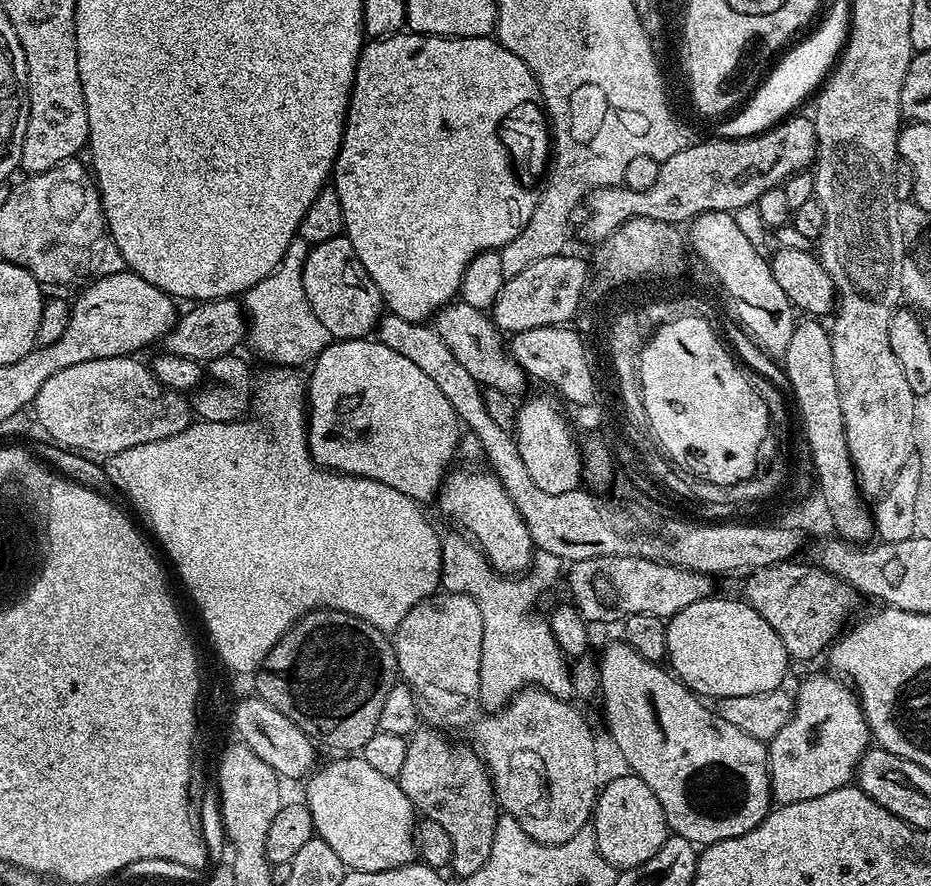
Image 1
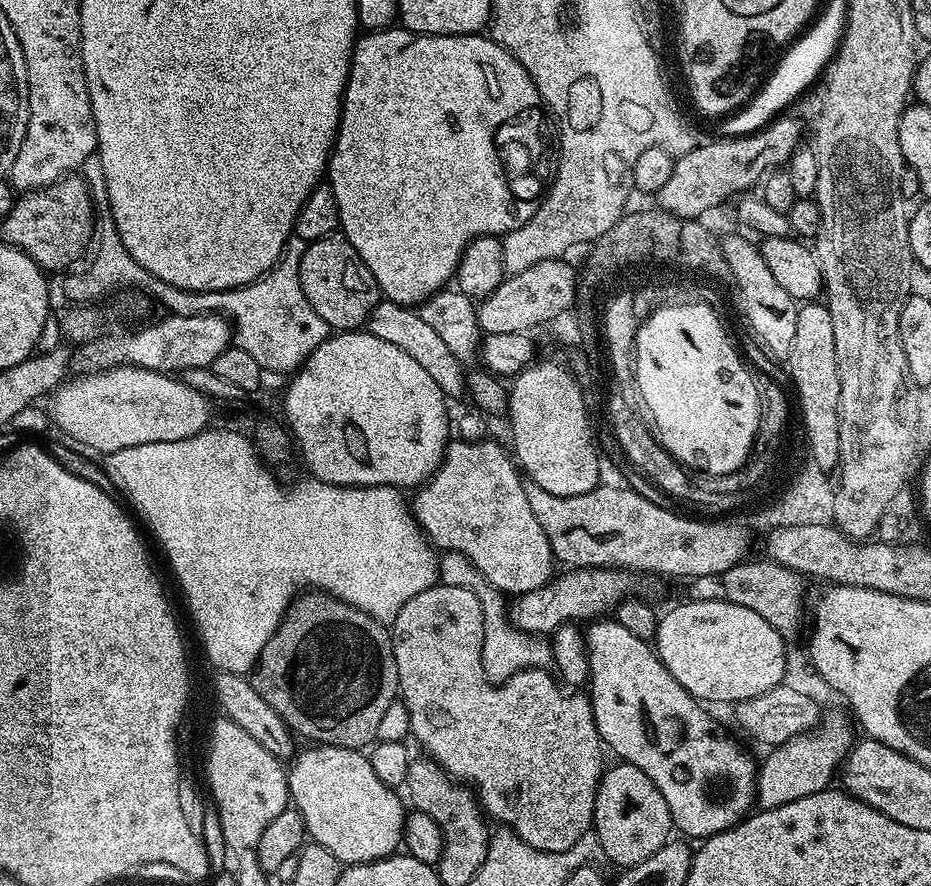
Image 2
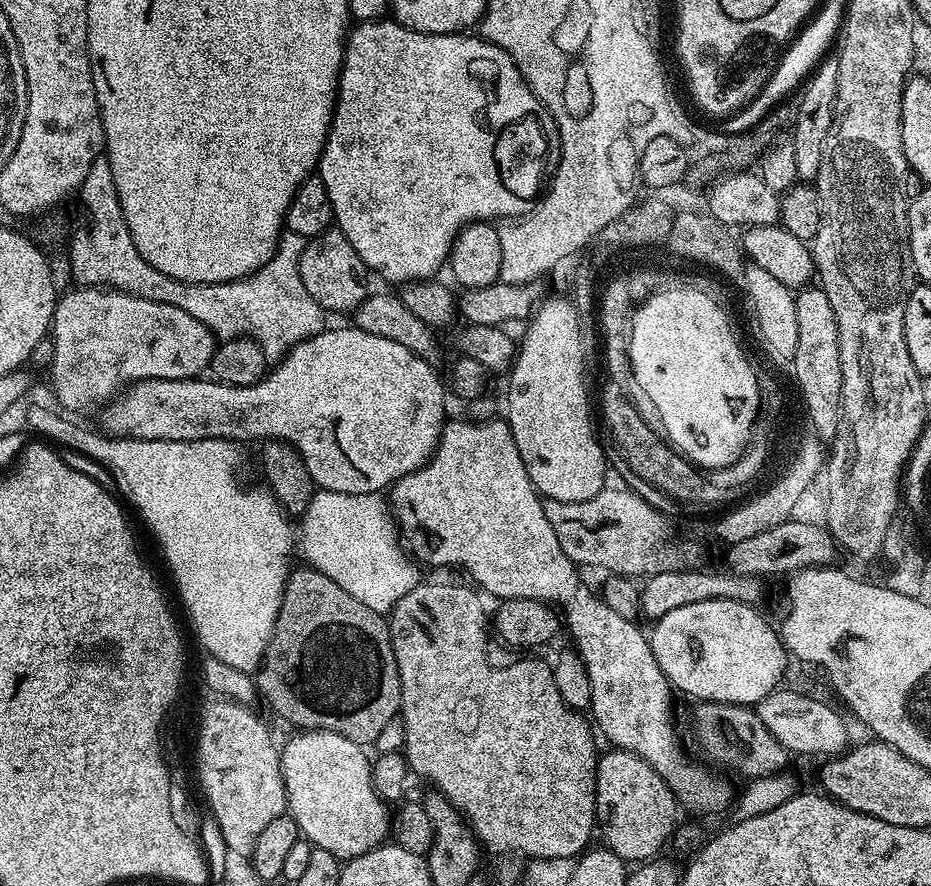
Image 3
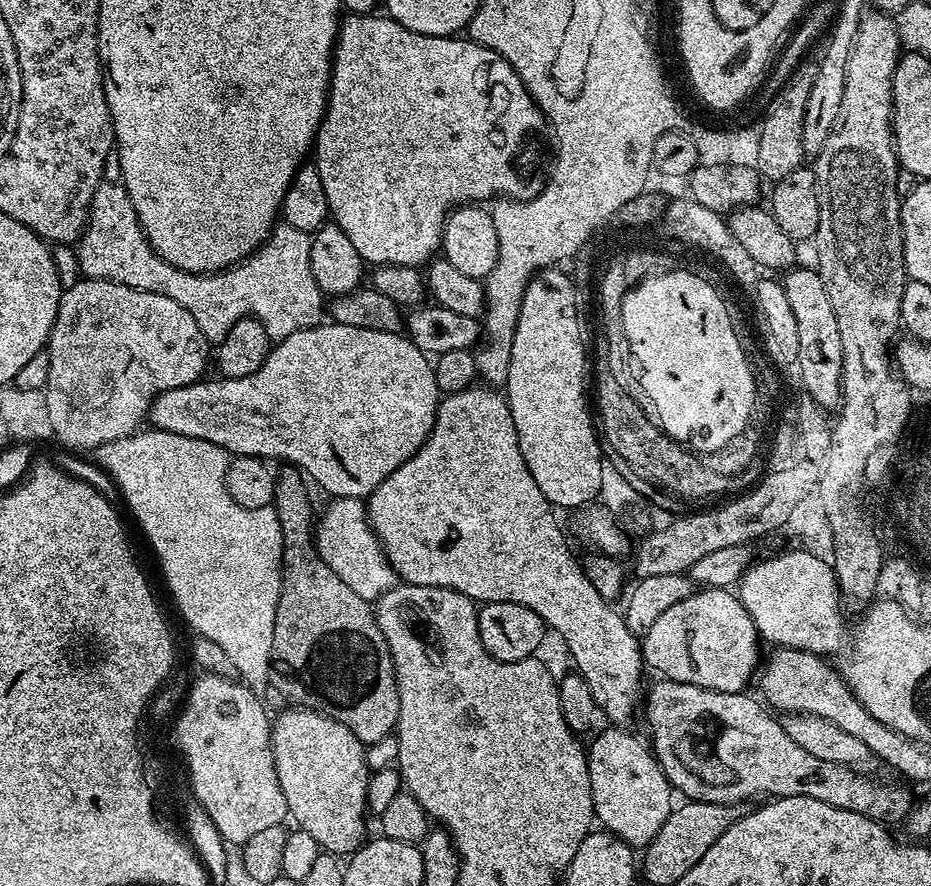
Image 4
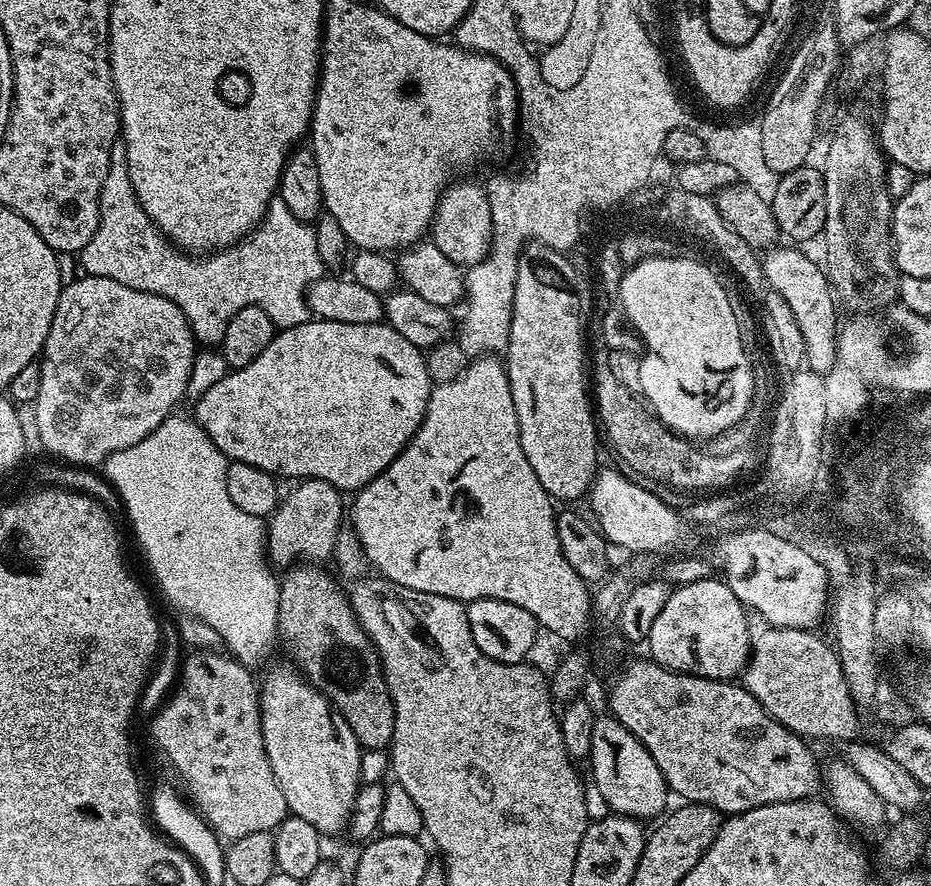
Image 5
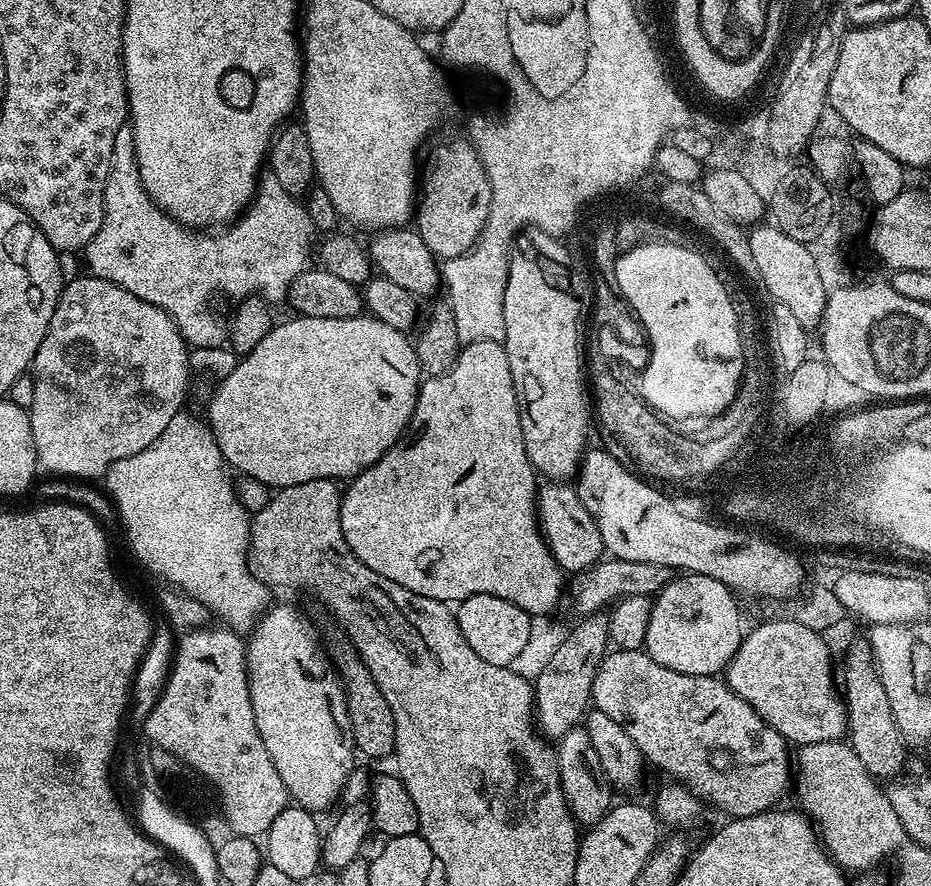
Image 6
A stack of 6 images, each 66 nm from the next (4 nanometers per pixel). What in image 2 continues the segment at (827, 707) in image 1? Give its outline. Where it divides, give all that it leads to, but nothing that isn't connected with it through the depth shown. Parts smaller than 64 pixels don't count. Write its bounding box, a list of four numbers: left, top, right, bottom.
[756,715,854,810]

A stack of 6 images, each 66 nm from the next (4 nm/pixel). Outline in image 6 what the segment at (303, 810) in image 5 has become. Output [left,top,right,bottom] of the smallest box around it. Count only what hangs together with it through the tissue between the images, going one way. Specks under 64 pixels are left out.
[246,604,354,814]

